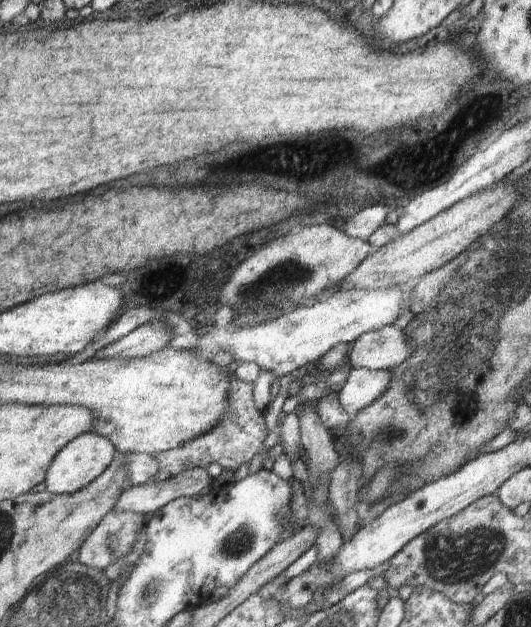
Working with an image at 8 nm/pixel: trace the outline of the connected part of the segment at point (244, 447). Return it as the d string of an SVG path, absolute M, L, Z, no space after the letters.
M232 362L226 368L228 368L228 374L230 374L230 412L226 412L226 416L222 416L222 420L206 434L198 436L194 440L179 446L178 448L173 448L166 452L156 452L153 454L158 462L158 474L150 480L150 482L160 482L165 480L170 480L178 474L194 468L205 468L207 469L212 462L214 464L220 464L224 470L238 470L242 464L250 462L254 456L262 456L263 458L275 457L278 451L266 450L264 446L264 440L268 435L268 430L266 429L265 415L258 412L256 404L254 404L253 390L254 386L252 383L242 381L236 376L234 372L238 364Z

